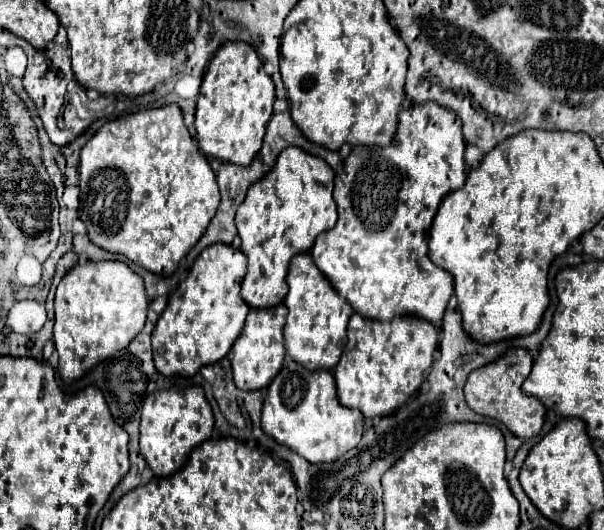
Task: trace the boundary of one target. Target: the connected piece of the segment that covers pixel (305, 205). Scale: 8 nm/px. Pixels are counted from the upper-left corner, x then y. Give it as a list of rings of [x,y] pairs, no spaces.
[[[288,147],[278,157],[274,173],[254,183],[236,213],[240,251],[248,257],[248,273],[242,281],[240,297],[252,309],[280,305],[288,293],[286,273],[294,255],[306,253],[318,233],[336,223],[336,203],[332,199],[334,171],[330,165],[298,147]]]

